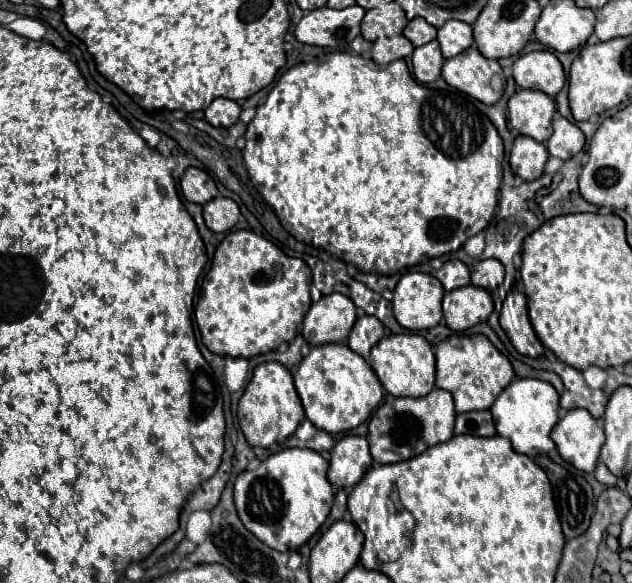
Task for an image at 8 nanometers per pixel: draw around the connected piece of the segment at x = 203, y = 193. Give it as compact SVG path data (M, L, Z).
M188 168L180 180L180 188L184 198L194 204L206 204L208 200L218 196L216 182L202 168Z

